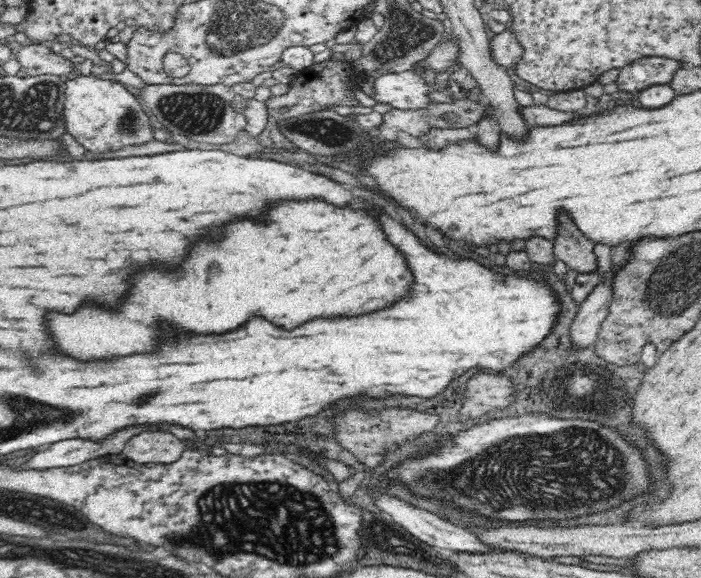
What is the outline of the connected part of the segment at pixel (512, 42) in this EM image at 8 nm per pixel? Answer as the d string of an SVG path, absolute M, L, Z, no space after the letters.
M509 24L501 33L490 38L488 48L494 64L501 66L506 71L510 68L515 69L524 54L524 47L518 35Z

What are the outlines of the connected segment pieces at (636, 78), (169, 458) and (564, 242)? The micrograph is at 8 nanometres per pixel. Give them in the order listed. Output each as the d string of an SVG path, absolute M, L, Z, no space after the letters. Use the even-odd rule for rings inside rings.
M661 56L640 58L620 69L618 86L623 91L641 91L650 85L669 84L674 72L684 64Z
M144 432L128 440L124 448L124 457L136 464L170 464L180 458L184 452L184 442L168 432Z
M562 218L562 230L554 242L554 252L560 262L564 262L568 269L578 275L597 270L594 244L588 238L582 238L568 218Z

